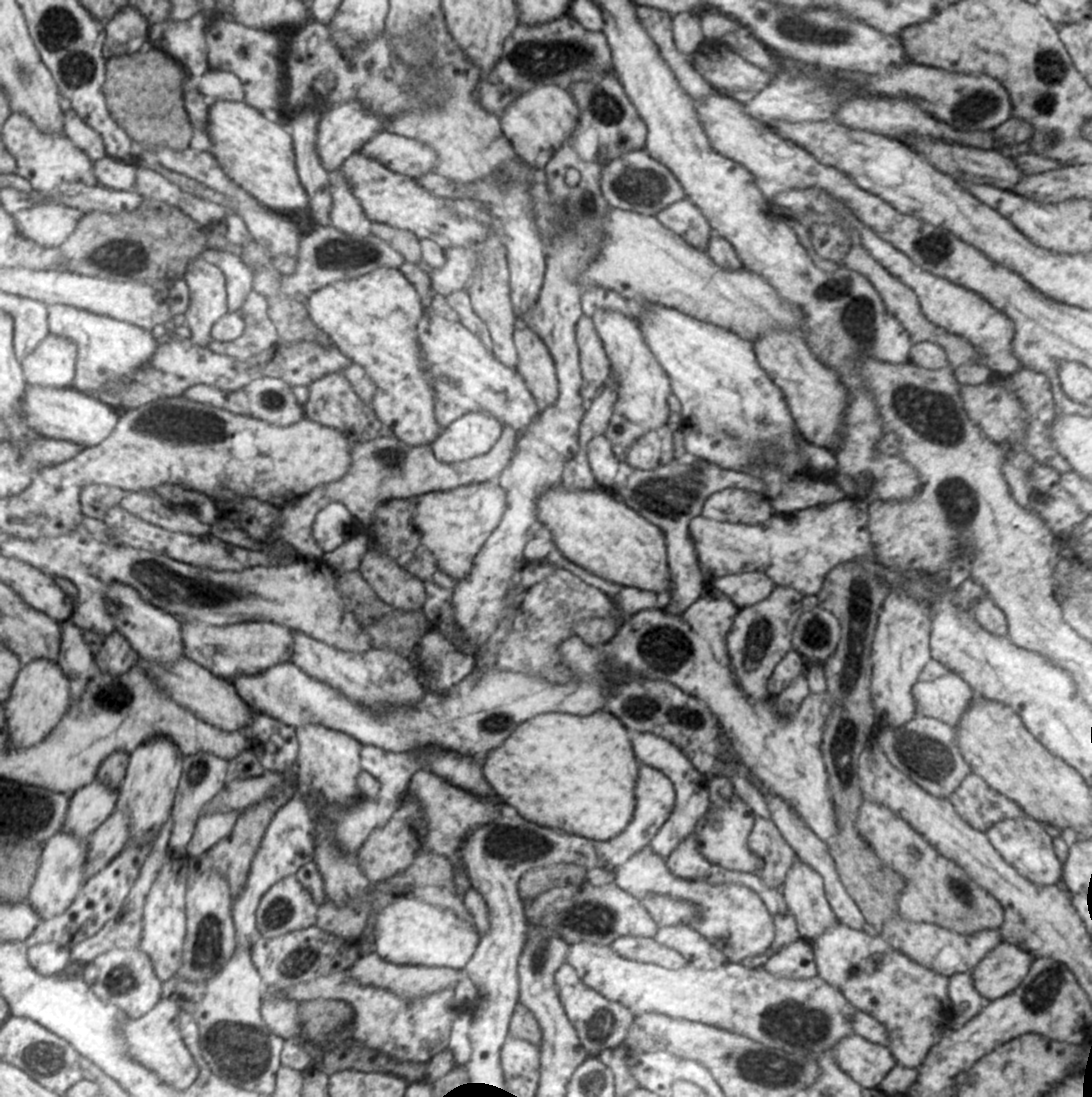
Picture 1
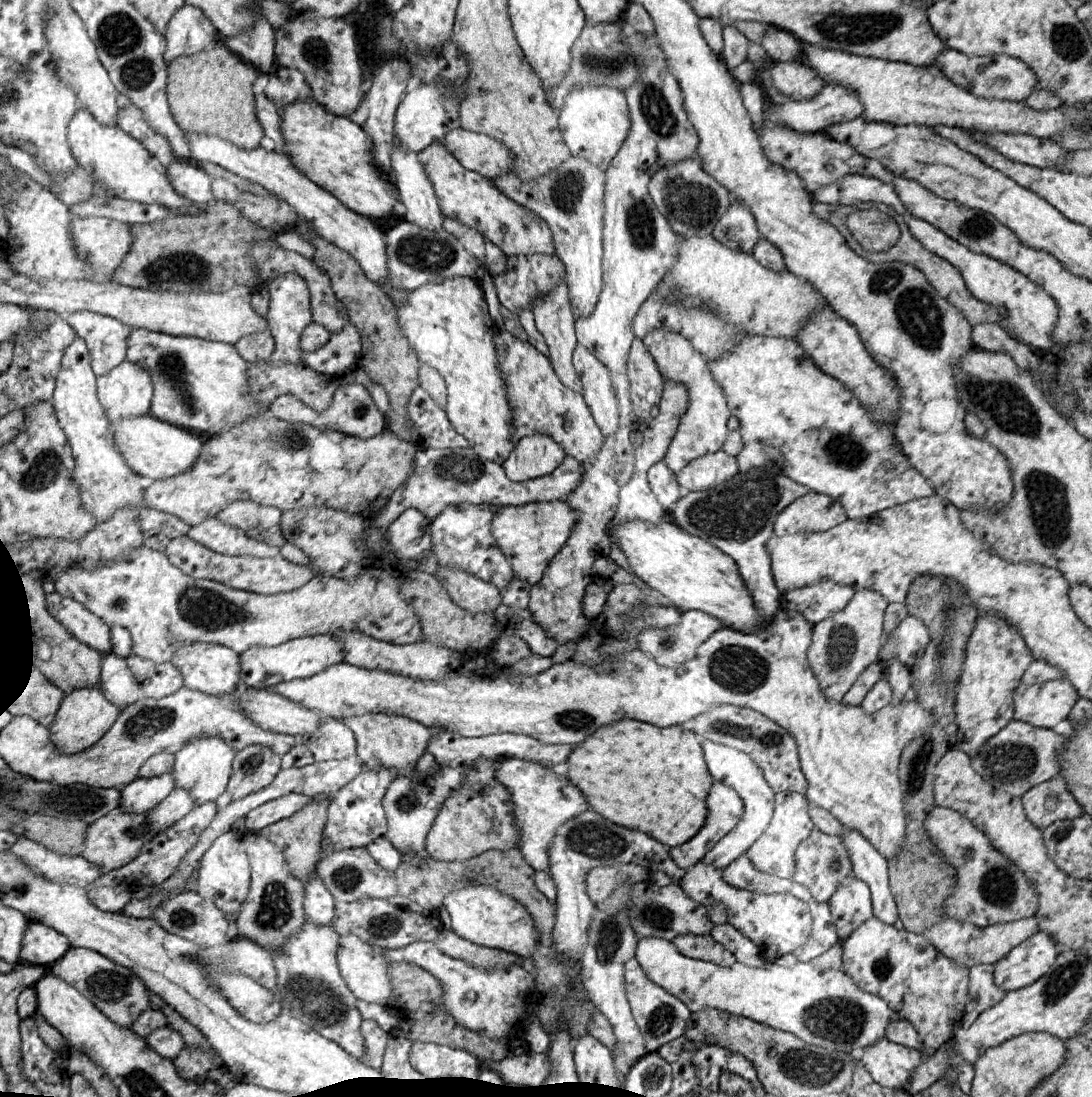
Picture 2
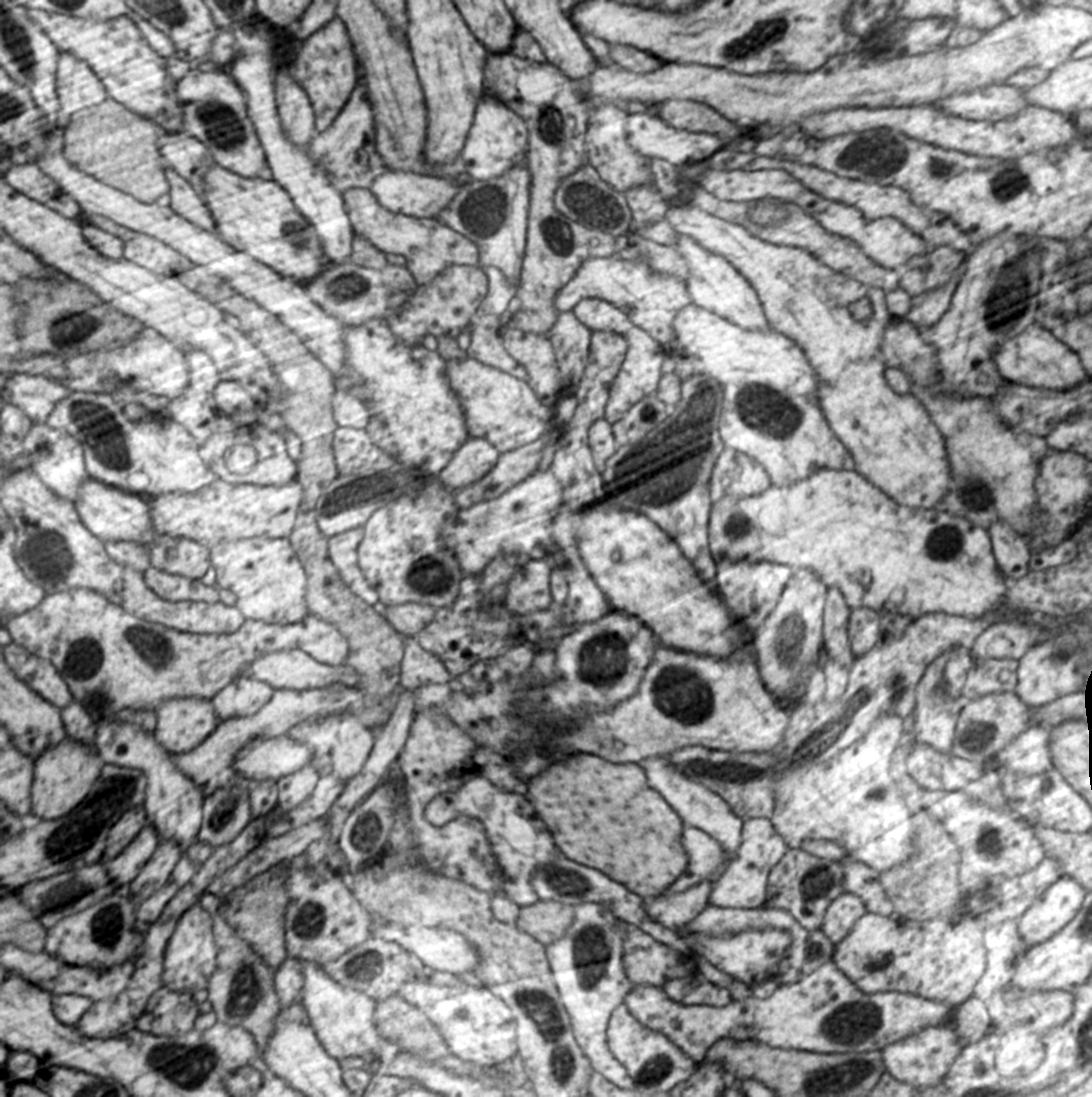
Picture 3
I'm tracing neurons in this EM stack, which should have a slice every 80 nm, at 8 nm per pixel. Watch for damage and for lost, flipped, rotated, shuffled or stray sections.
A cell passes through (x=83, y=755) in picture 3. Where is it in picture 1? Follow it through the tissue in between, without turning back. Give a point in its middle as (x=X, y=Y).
(x=40, y=695)

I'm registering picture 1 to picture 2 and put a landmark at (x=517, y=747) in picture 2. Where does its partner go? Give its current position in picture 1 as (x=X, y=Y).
(x=441, y=758)

